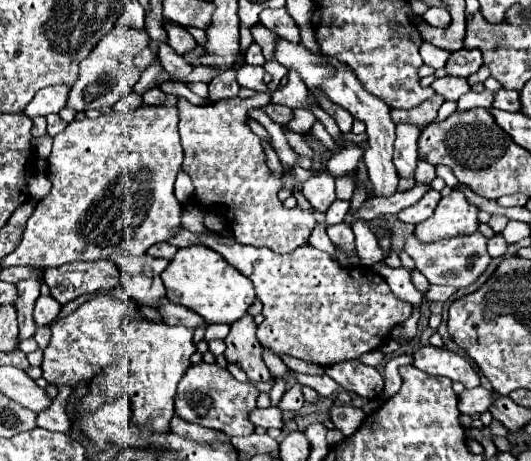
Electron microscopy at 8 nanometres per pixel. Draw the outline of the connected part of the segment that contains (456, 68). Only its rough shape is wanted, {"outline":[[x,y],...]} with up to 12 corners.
{"outline":[[461,48],[445,64],[449,76],[467,78],[483,66],[479,50]]}

